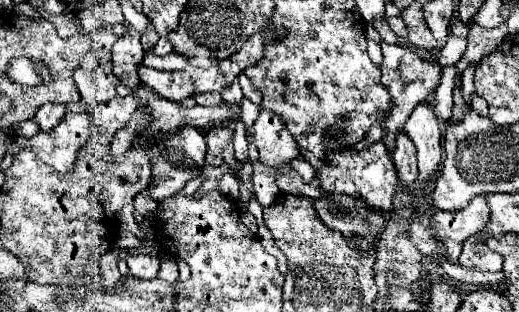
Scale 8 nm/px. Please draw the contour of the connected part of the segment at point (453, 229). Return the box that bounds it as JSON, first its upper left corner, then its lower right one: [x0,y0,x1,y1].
[431,195,489,263]

